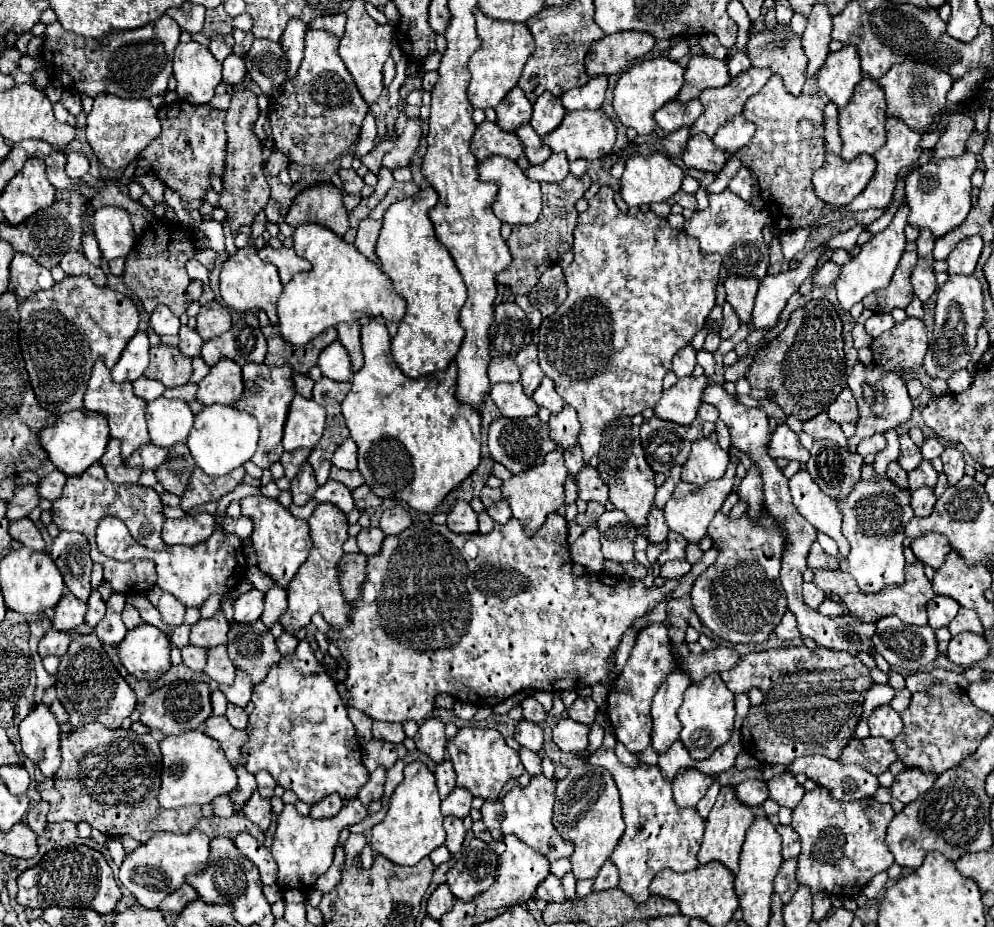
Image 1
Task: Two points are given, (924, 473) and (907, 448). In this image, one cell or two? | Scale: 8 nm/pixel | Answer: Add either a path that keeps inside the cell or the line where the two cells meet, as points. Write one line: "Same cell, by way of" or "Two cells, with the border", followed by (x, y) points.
Two cells, with the border (907, 472), (912, 471), (912, 469), (916, 469), (916, 467), (918, 467), (918, 465), (920, 465), (920, 463), (924, 460)

